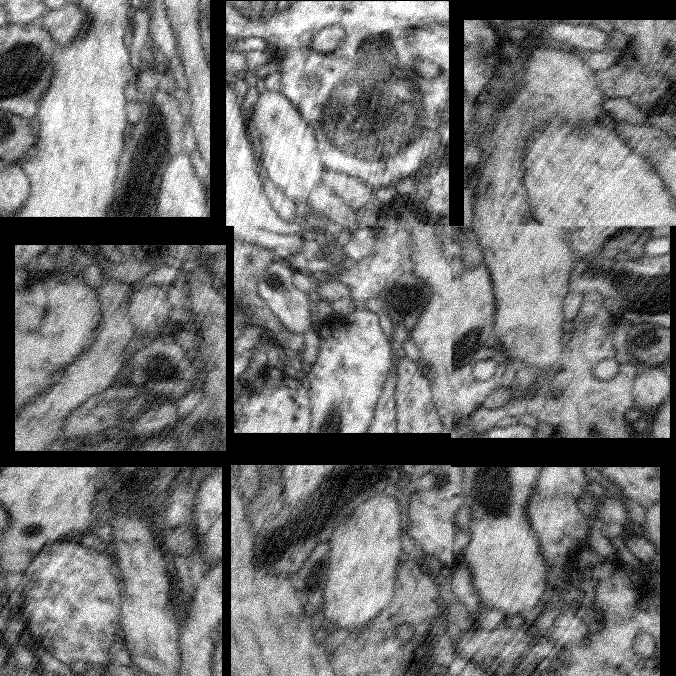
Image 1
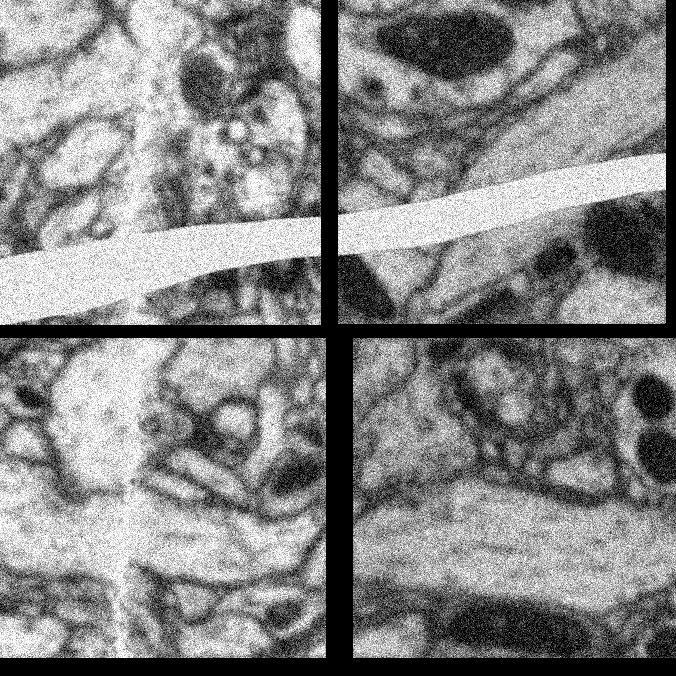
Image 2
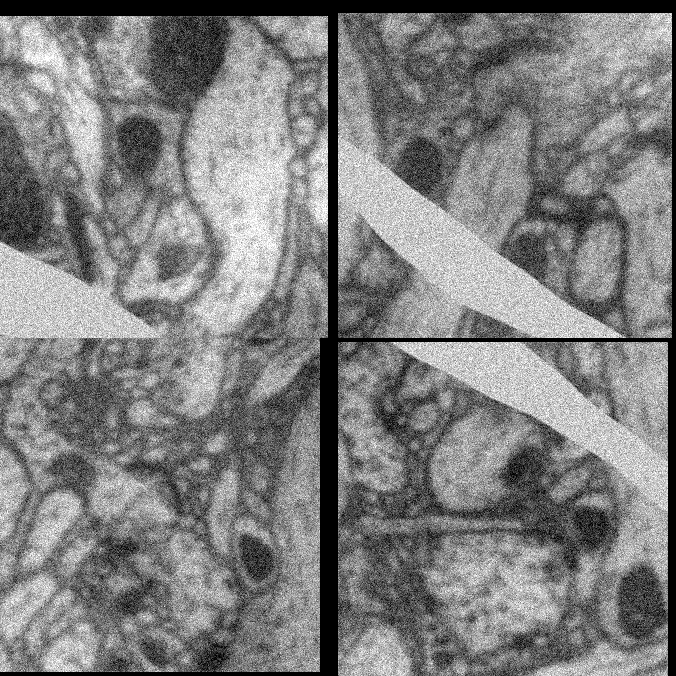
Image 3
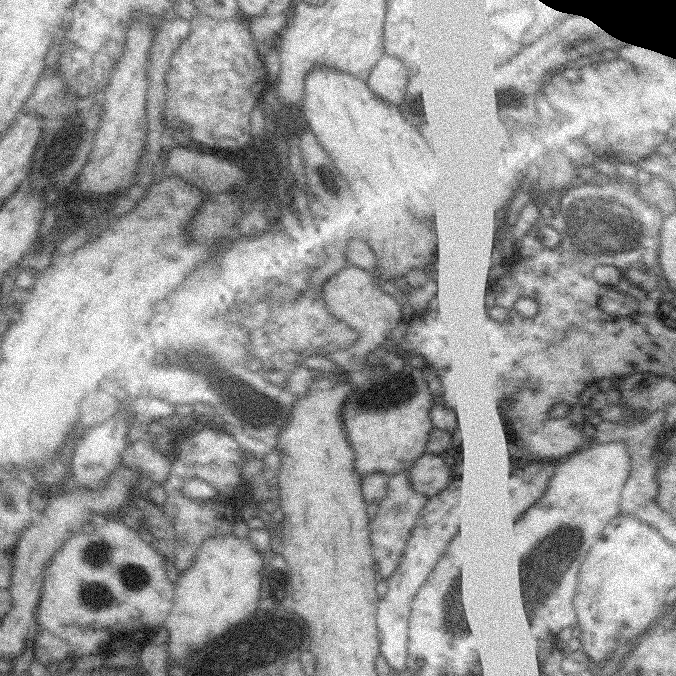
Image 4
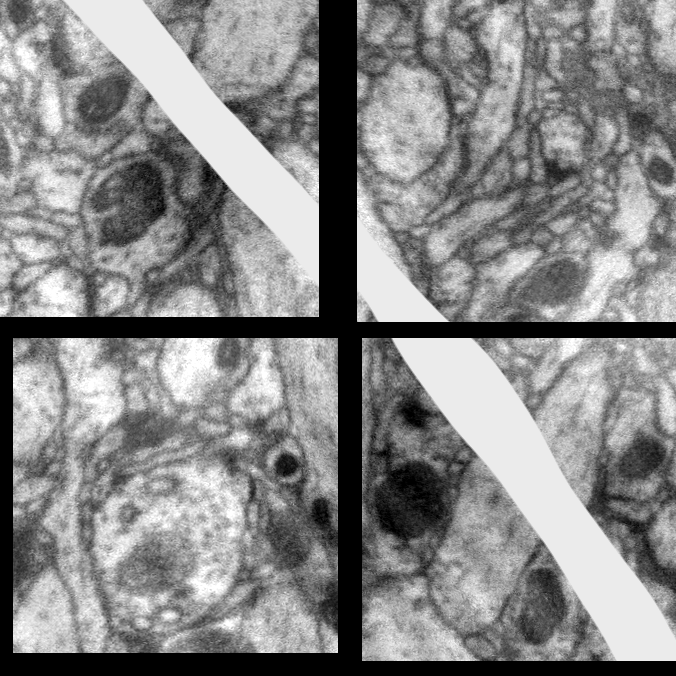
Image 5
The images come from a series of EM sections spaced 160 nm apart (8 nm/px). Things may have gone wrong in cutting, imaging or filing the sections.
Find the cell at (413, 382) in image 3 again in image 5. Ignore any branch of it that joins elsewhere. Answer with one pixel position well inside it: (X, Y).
(111, 298)

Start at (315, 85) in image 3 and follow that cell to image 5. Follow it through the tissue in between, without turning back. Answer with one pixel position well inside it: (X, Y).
(388, 15)

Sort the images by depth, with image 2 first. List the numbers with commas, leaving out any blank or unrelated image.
2, 4, 1, 5, 3

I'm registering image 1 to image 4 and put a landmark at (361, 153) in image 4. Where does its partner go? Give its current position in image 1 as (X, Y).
(599, 165)

